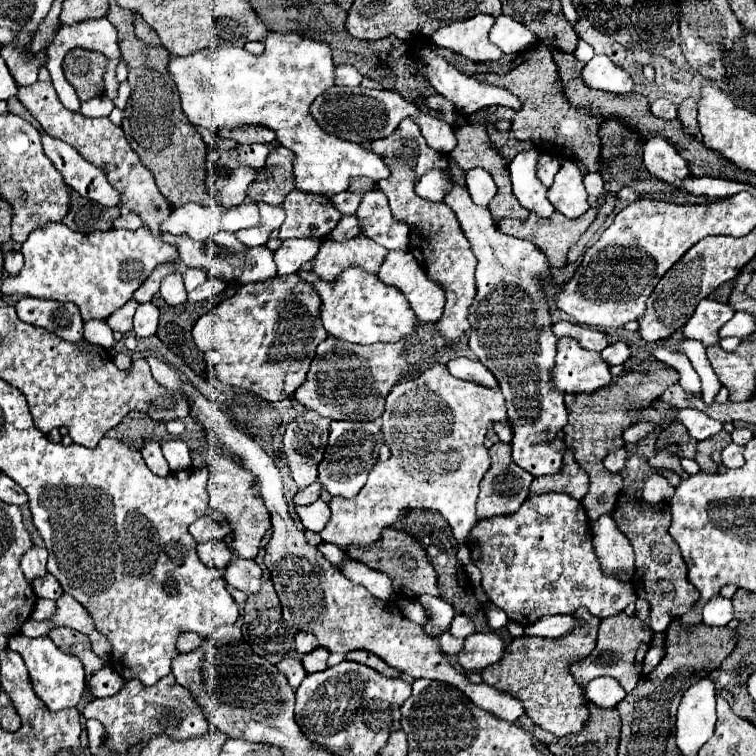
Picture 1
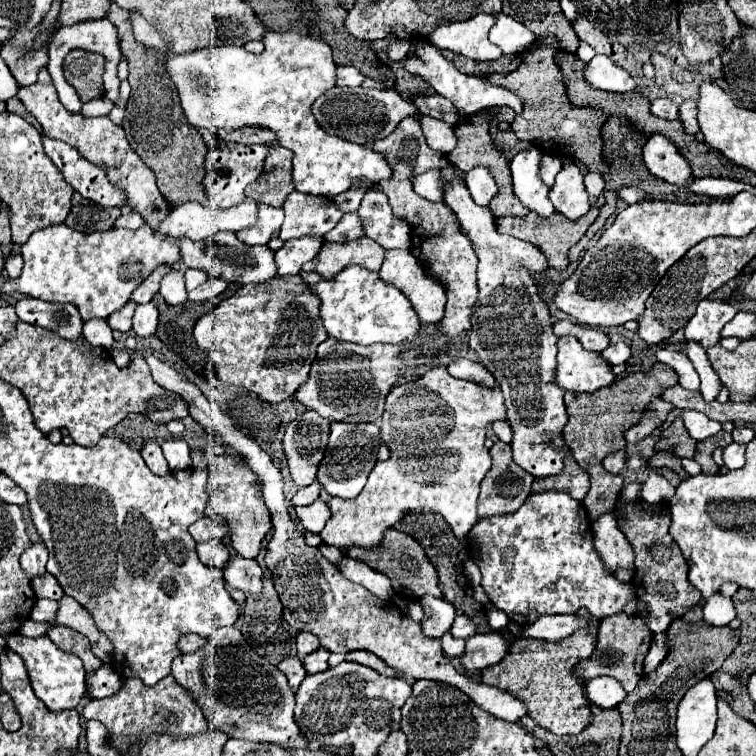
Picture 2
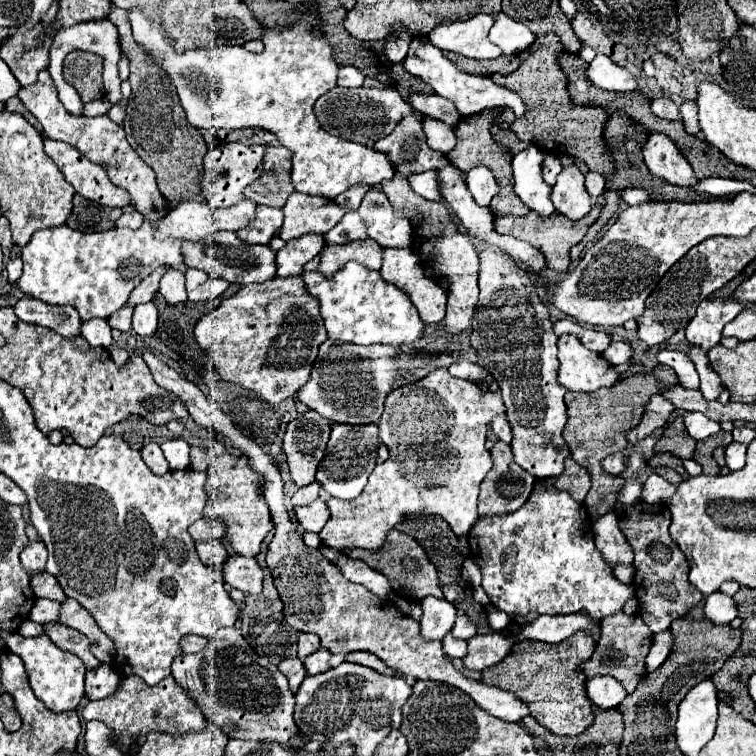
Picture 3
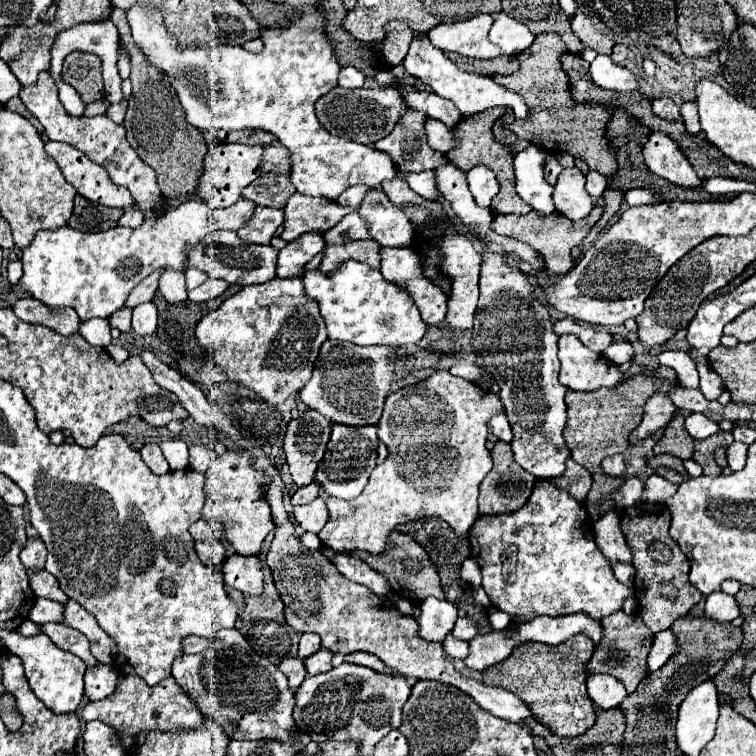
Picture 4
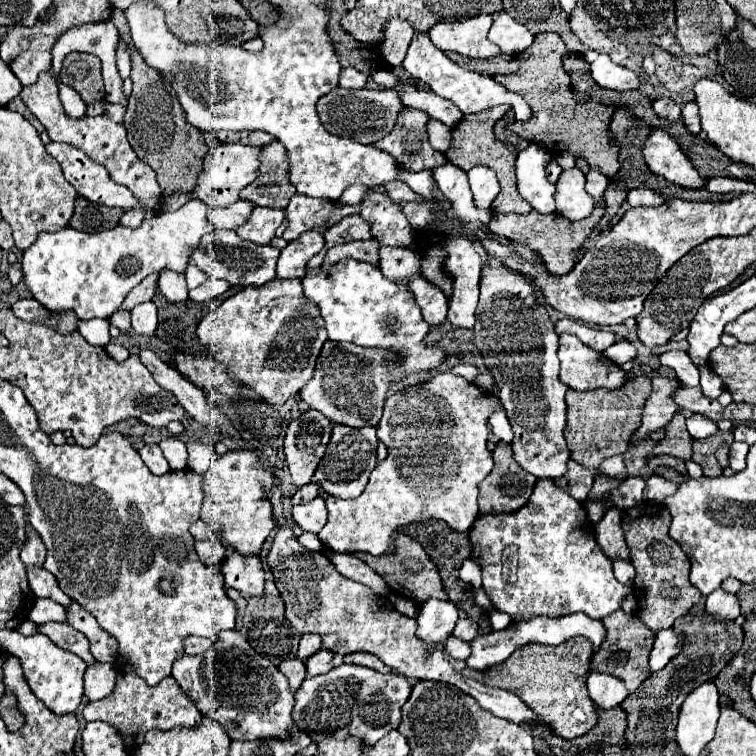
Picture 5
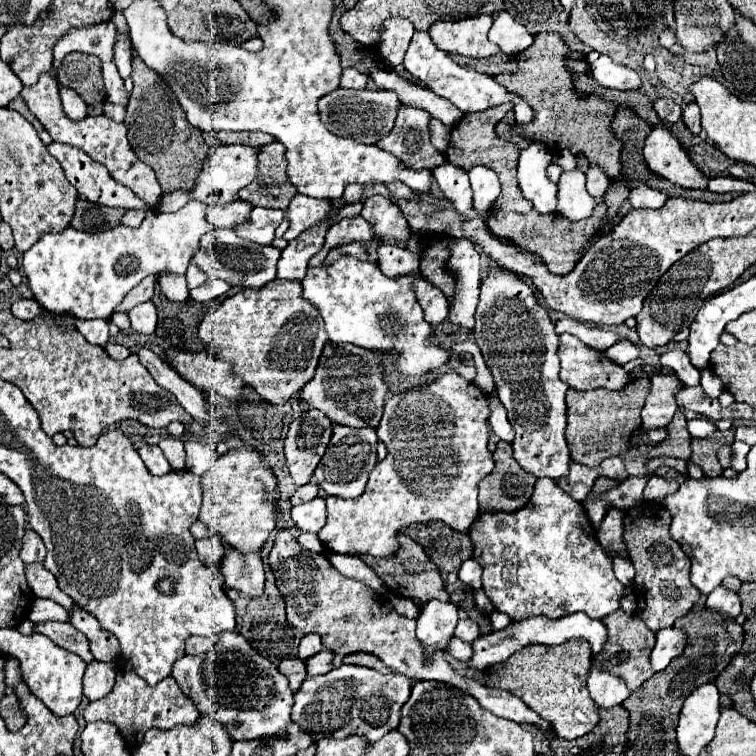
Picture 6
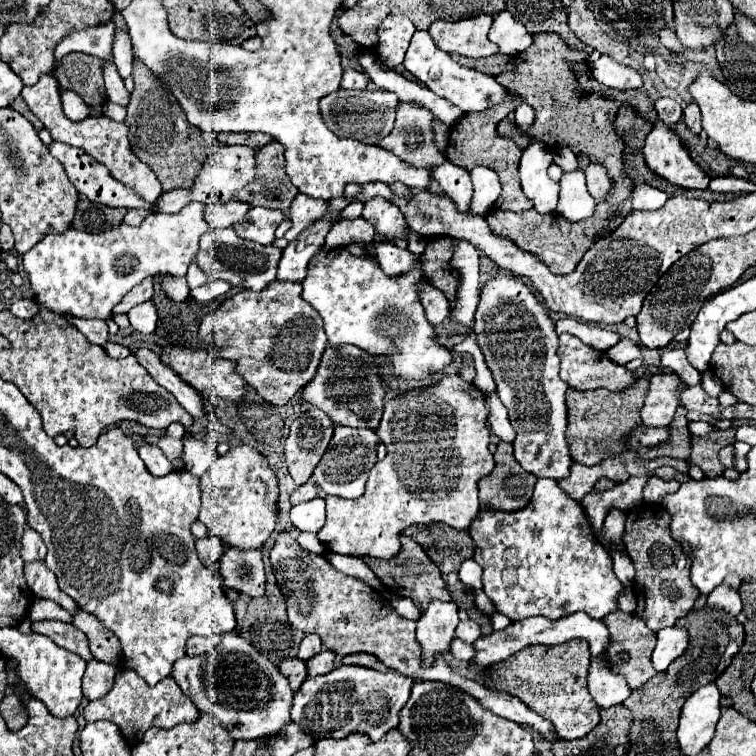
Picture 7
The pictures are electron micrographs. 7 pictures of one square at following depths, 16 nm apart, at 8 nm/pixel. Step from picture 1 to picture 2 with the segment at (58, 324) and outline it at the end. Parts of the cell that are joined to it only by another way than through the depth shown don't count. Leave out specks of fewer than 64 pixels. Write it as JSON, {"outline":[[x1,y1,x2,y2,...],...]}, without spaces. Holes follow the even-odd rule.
{"outline":[[24,296,14,308,22,322,42,326,64,340,82,338,82,318,74,304,50,304,46,300]]}

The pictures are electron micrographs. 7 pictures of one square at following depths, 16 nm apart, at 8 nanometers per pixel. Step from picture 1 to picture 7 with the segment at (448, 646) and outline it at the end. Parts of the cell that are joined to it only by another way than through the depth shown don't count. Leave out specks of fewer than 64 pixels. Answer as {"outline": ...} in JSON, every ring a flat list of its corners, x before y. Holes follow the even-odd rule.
{"outline":[[454,638,450,642,450,654,456,658,456,660,470,660,472,658,472,644,466,644,458,638]]}

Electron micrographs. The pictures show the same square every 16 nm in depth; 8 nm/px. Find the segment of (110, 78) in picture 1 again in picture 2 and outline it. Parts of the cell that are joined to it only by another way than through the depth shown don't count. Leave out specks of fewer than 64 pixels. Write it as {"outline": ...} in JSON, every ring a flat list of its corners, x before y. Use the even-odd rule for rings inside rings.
{"outline":[[106,18,86,20,86,22,78,22,74,26,62,26,54,34,54,38,52,38,50,46,48,46,48,66,46,68,48,68,50,76,52,76,56,90,58,90,58,98,68,111,78,114,82,108,82,102,76,90,66,81,63,74,64,56,74,48,82,48,82,50,86,48,86,50,92,50,92,52,102,52,102,56,106,58,106,72,103,74,104,94,110,100,116,100,118,98,118,88,120,88,118,76,116,76,116,66,118,66,118,62,122,58,120,48,118,48,118,32,116,32,116,28]]}

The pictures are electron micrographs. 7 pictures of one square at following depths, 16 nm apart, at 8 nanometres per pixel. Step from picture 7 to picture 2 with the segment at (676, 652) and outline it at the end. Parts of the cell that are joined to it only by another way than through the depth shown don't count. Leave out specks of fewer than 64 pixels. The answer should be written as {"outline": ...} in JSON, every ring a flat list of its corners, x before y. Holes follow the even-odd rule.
{"outline":[[662,632,662,634,656,634,654,640,652,640,652,646,646,654,646,660,644,660,644,672,652,672,662,660,664,660,664,654,668,650,668,634]]}

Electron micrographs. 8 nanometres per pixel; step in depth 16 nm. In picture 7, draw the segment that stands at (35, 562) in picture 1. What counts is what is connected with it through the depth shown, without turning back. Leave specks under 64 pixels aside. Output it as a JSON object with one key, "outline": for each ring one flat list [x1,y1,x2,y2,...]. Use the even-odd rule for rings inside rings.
{"outline":[[26,528,24,530,20,556,22,556,24,562,44,560,44,556,46,556,46,544,42,542,42,538,40,538,40,534,36,530,32,530,32,528]]}

